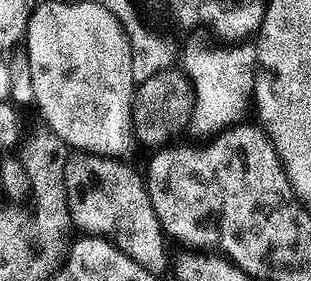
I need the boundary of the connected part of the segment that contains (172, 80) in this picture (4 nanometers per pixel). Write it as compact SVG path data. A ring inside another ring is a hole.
M169 67L158 69L154 75L143 78L135 86L132 98L132 132L141 146L156 145L152 147L164 147L169 144L180 132L187 130L191 123L191 115L195 105L195 87L192 85L192 78L183 68Z

